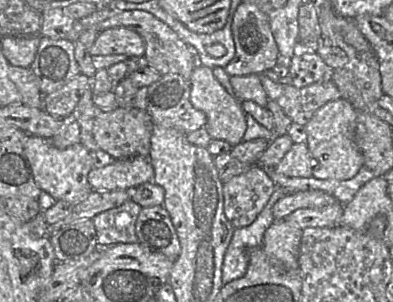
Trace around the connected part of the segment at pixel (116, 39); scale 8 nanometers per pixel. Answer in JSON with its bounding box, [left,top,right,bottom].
[89,27,145,56]

